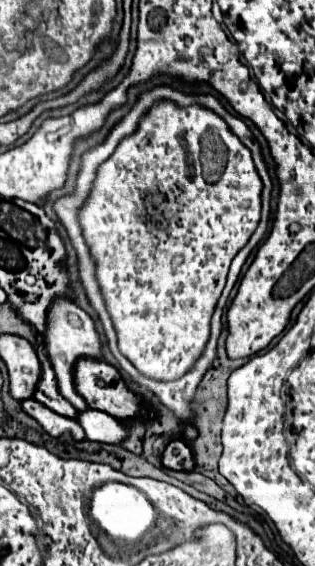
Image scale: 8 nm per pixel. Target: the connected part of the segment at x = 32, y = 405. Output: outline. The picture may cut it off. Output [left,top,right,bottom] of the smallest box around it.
[21,398,85,440]

